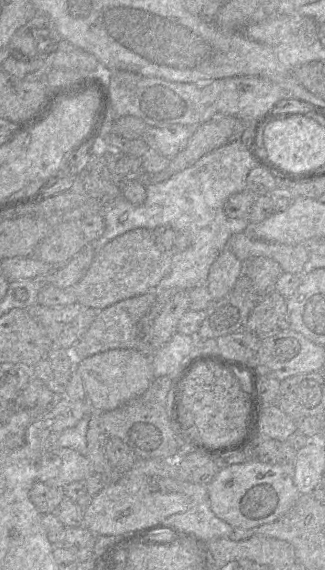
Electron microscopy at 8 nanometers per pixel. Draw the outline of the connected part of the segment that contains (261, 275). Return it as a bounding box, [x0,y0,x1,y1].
[196,256,283,339]

